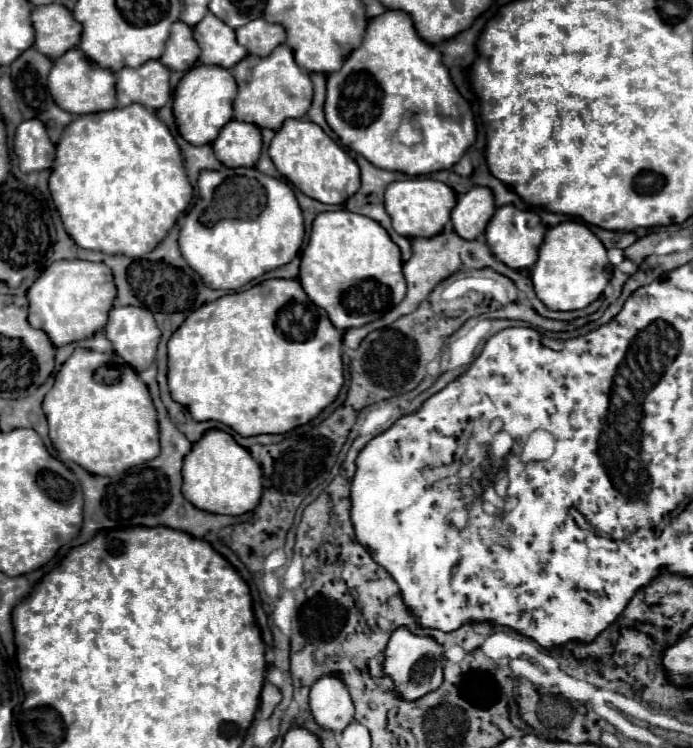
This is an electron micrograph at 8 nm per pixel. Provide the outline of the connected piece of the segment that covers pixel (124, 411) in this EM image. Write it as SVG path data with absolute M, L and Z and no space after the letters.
M77 347L55 375L53 389L43 399L43 411L49 423L49 437L59 451L61 461L73 461L93 475L119 475L129 467L141 465L159 455L157 411L151 403L147 385L115 353L95 353Z

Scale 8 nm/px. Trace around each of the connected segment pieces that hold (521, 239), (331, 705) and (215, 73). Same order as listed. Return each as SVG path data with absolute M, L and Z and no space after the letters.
M503 205L503 207L497 207L493 219L489 221L485 229L485 239L491 253L501 263L521 271L521 269L533 267L533 263L537 261L537 251L545 231L547 231L547 225L541 221L541 217L535 211L523 211L523 209L517 209L515 205Z
M333 673L323 675L313 683L309 705L315 721L325 729L343 731L353 721L355 707L349 689L341 683L341 677Z
M197 65L189 69L173 95L173 115L181 137L193 145L207 145L219 135L221 127L233 119L233 99L237 95L237 83L233 75L223 67Z

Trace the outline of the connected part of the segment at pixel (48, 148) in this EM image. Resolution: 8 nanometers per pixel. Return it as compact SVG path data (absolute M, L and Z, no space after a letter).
M39 119L23 121L15 135L15 153L23 173L43 171L53 165L55 145L49 141L45 125Z

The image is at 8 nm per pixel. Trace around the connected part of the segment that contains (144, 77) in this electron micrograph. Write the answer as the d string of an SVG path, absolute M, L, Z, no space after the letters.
M149 61L137 69L125 67L117 73L117 107L141 103L147 109L159 109L169 97L169 69L159 61Z

